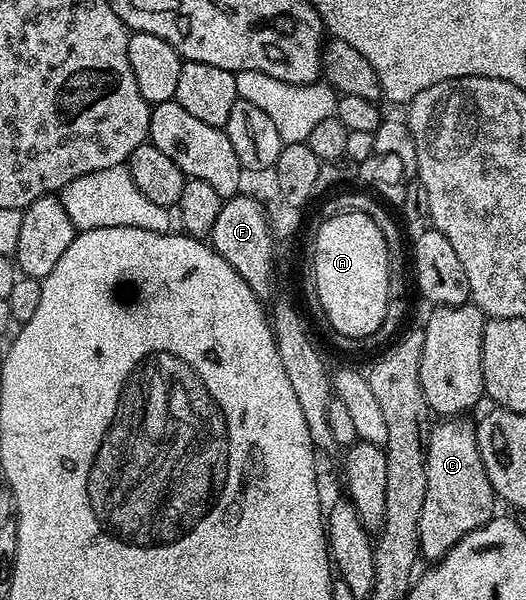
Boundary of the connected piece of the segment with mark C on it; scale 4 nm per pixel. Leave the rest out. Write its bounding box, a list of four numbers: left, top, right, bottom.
[420,417,498,561]

